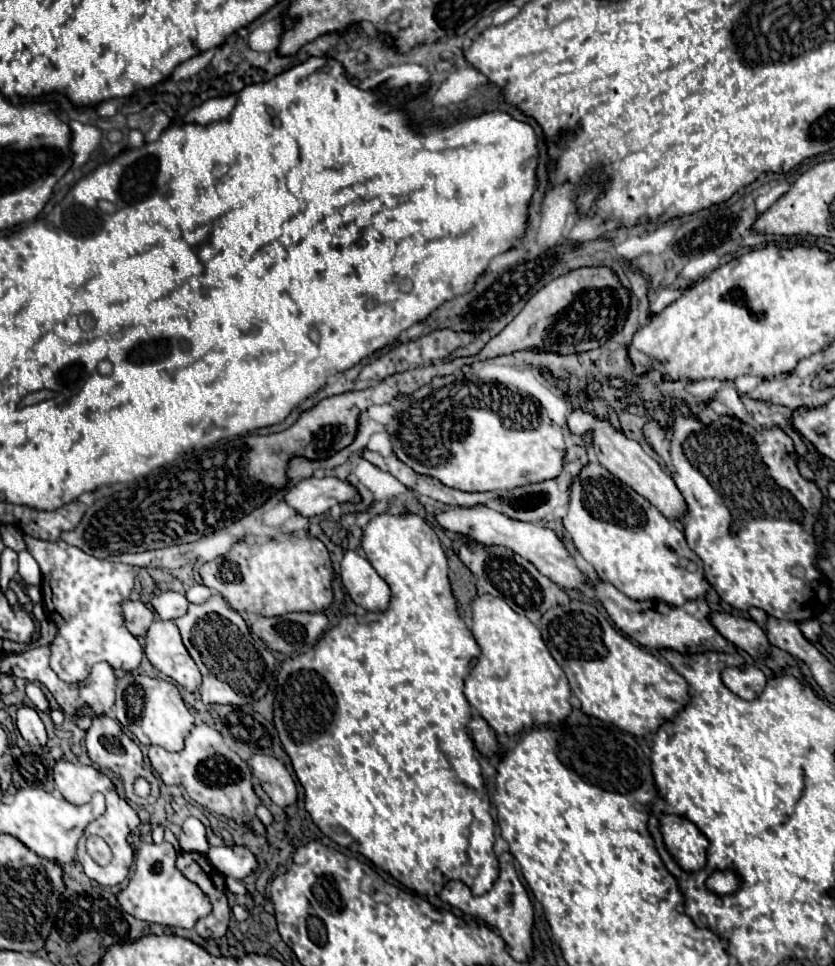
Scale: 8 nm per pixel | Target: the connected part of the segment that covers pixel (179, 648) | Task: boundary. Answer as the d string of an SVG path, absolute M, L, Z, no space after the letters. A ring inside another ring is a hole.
M155 620L145 634L145 656L173 682L195 692L201 686L201 672L181 642L179 628L171 620Z

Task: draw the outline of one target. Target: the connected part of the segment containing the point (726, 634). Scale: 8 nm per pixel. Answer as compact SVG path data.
M711 612L709 622L723 638L733 642L737 648L743 648L749 656L763 658L769 654L769 640L755 620L725 612Z

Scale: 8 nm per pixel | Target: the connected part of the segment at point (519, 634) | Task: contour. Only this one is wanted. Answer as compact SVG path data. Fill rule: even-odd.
M481 594L471 602L471 634L475 642L481 648L481 654L477 658L477 664L473 666L471 674L465 680L465 696L469 704L487 720L487 724L497 732L497 734L507 734L513 736L525 728L533 728L539 724L549 724L549 722L559 722L569 716L571 706L567 702L571 690L569 682L565 678L565 672L561 666L553 660L549 654L541 632L529 622L529 618L513 612L505 600Z

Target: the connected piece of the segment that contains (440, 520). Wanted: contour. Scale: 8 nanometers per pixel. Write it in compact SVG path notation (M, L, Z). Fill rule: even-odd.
M477 504L477 506L469 506L469 508L447 508L435 514L435 520L439 526L443 526L449 532L459 532L463 536L469 536L481 544L499 544L499 546L507 546L513 552L517 552L519 556L523 556L525 560L529 560L531 564L535 564L535 568L549 576L555 584L559 584L561 588L581 588L587 584L587 576L575 566L573 558L569 556L567 548L563 546L563 542L555 536L553 530L543 528L539 524L521 524L519 520L509 520L507 516L501 516L501 512L485 506L485 504Z

